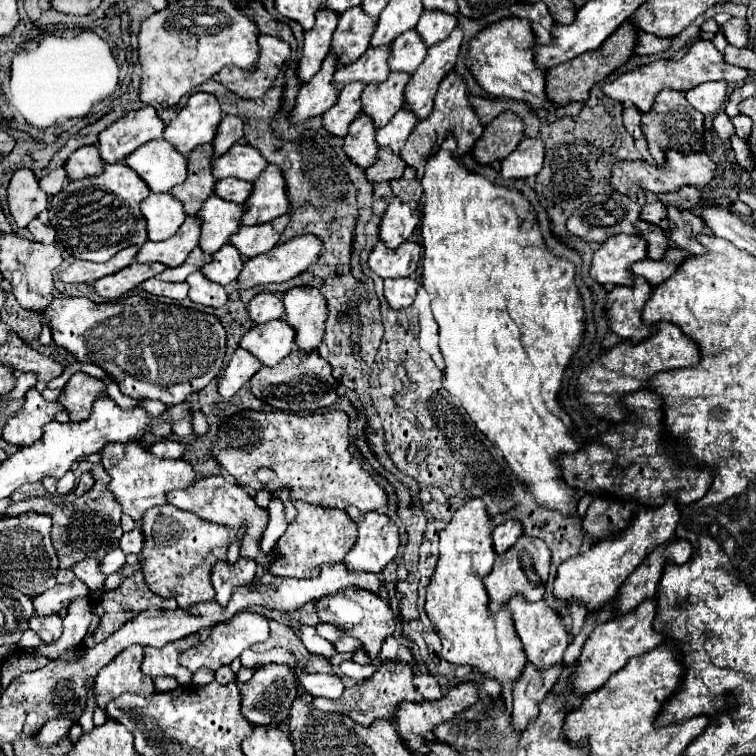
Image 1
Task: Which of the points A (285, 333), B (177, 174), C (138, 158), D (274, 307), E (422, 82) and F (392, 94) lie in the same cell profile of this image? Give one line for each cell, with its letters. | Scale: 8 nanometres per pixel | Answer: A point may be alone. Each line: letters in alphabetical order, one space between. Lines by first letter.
A
B C
D
E
F

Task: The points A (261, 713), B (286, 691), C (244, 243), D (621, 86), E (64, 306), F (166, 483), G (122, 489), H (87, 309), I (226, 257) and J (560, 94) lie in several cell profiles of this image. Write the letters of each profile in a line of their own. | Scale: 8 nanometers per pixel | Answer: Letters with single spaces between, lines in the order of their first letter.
A B
C
D
E H
F G
I
J

